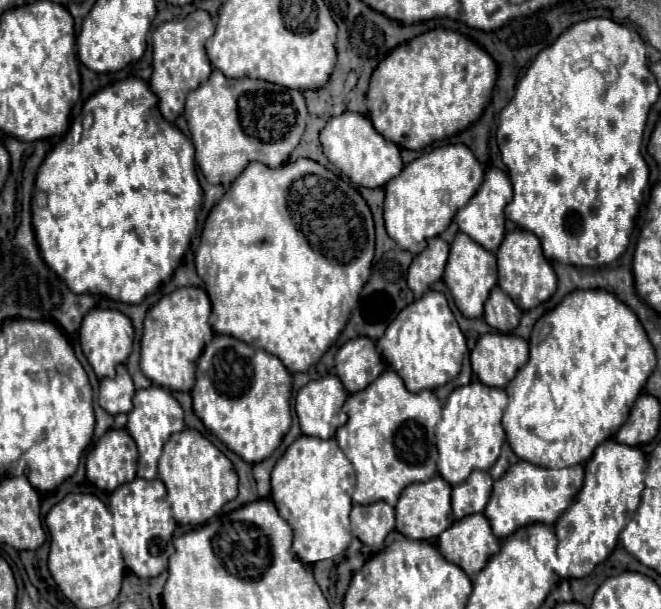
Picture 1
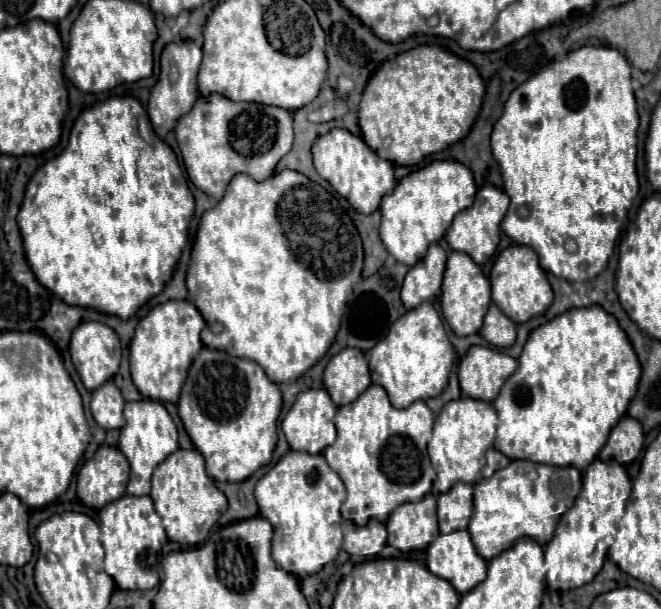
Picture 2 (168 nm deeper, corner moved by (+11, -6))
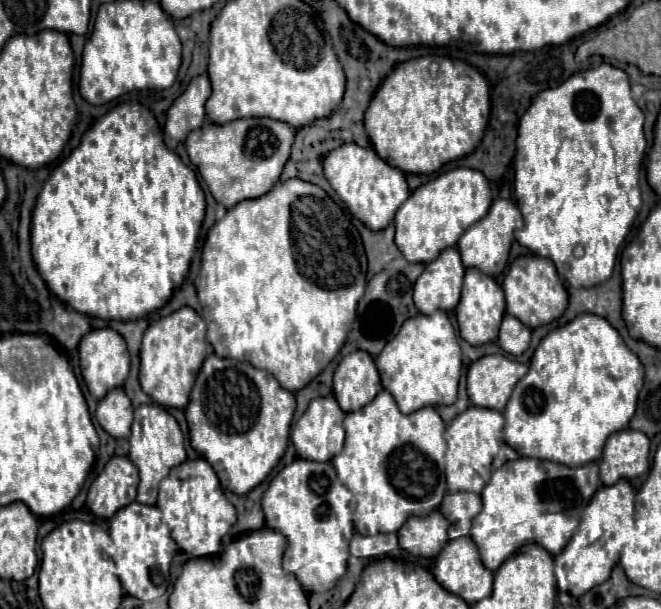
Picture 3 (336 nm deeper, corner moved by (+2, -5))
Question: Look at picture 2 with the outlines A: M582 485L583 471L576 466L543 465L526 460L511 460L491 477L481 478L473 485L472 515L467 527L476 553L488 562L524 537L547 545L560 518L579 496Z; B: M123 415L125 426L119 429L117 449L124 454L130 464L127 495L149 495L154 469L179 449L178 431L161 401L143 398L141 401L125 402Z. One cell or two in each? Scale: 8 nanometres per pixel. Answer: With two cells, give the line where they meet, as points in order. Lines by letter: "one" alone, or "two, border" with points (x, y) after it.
A: one
B: one

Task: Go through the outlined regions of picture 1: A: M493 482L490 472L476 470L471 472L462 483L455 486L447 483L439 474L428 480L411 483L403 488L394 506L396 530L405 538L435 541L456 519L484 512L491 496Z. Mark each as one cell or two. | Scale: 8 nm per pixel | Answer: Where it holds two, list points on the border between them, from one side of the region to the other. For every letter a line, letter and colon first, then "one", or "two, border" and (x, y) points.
A: two, border (452, 486), (450, 503), (455, 519)

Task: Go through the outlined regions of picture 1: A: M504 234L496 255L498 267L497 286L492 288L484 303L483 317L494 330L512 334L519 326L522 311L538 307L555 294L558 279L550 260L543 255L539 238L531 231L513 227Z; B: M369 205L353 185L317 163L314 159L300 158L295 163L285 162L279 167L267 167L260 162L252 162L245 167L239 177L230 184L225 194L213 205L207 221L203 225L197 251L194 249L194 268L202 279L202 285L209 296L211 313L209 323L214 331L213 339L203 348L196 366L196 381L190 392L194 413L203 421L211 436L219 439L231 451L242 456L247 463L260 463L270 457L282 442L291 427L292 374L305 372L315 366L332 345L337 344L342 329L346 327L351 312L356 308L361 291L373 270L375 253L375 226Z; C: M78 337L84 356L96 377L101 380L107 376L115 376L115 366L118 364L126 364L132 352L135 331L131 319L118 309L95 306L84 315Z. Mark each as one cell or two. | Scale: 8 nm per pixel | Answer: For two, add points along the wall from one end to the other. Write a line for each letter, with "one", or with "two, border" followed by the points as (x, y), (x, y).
A: two, border (497, 286), (510, 298), (522, 310)
B: two, border (214, 334), (231, 334), (253, 346), (276, 355), (291, 374)
C: one

